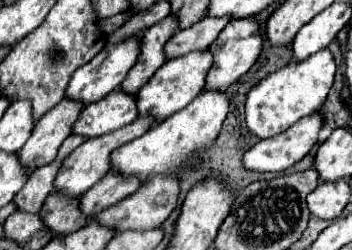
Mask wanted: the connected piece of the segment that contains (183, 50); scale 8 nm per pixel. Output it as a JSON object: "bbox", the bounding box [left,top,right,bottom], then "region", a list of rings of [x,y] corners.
{"bbox":[166,18,230,58],"region":[[[202,18],[196,22],[196,26],[190,26],[188,30],[178,30],[166,44],[166,56],[178,58],[194,50],[206,50],[218,34],[224,30],[224,26],[230,22],[230,18]]]}

